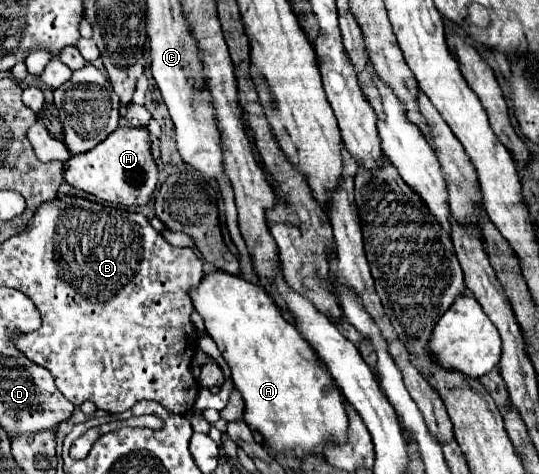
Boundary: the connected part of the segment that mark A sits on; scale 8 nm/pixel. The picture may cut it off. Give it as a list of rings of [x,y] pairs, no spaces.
[[[213,270],[201,278],[201,284],[193,288],[191,302],[205,322],[207,334],[219,346],[225,362],[231,368],[233,384],[245,400],[245,422],[251,430],[263,434],[265,442],[275,452],[293,454],[313,454],[325,448],[327,436],[331,436],[333,446],[341,446],[347,440],[347,414],[341,400],[341,392],[335,386],[329,370],[317,358],[307,340],[297,332],[293,324],[285,320],[271,296],[263,286],[251,284],[241,276],[229,272]]]

